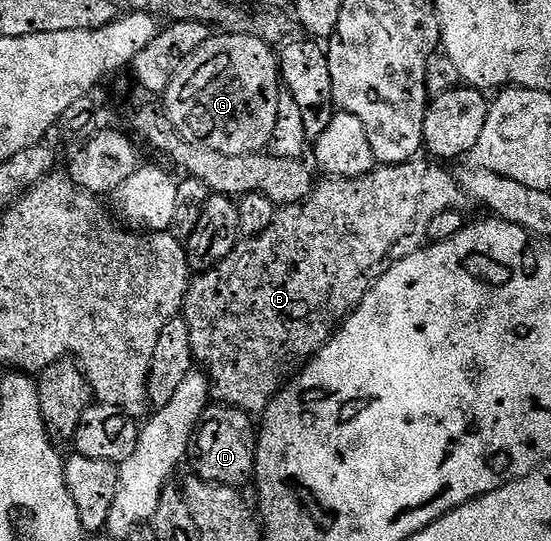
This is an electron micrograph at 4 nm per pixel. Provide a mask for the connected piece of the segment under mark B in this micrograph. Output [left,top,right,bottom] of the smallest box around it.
[183,158,471,414]

